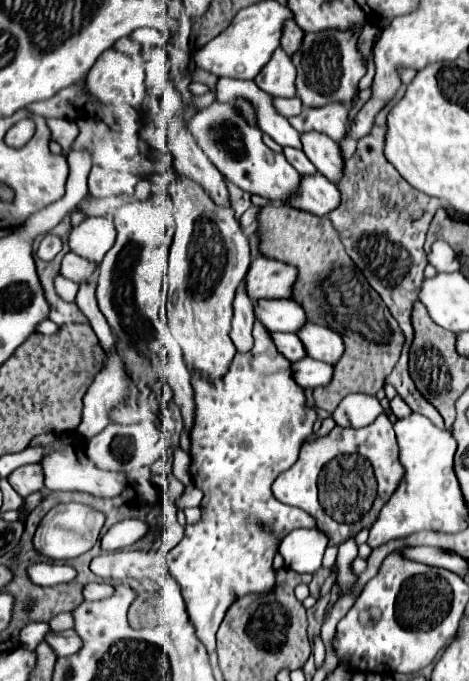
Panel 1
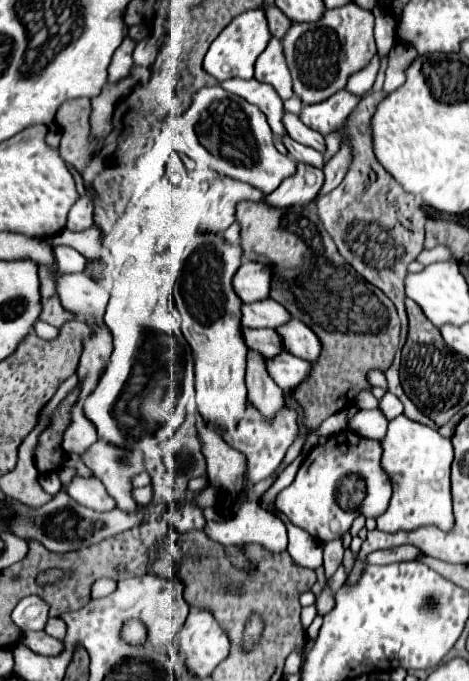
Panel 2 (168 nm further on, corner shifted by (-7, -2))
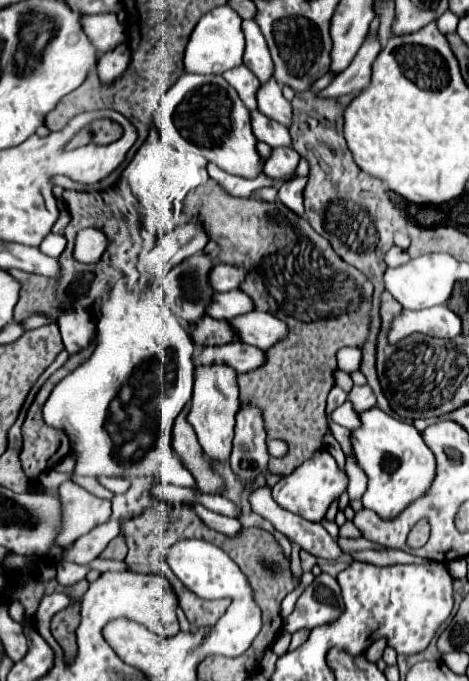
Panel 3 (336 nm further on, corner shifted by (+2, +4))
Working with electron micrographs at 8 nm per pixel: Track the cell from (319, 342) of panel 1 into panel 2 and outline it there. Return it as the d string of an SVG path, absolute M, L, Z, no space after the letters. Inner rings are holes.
M291 318L283 326L275 328L275 332L281 338L283 352L289 352L289 354L303 358L307 362L313 362L313 360L319 358L319 352L321 352L319 338L301 320Z

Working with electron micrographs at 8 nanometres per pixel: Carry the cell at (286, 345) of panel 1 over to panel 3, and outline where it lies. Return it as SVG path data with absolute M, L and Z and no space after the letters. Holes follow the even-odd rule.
M202 318L192 328L192 340L200 346L222 346L226 342L238 342L236 330L226 320L214 320L214 318Z

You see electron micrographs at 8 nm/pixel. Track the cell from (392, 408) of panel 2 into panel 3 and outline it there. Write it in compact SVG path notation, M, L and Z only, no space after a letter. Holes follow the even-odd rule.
M354 386L348 398L352 400L356 412L364 412L376 406L376 398L374 398L374 392L370 392L370 386Z

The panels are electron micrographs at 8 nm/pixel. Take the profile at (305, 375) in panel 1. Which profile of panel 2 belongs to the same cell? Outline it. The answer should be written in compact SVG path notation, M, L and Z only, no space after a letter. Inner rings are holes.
M281 352L279 356L265 358L265 368L279 388L291 390L309 376L311 364L305 360L299 360L297 356Z

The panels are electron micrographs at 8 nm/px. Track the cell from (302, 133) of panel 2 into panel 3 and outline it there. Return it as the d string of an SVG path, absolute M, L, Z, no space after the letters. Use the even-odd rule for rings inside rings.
M274 78L268 84L262 84L258 90L258 110L274 120L280 122L282 126L290 128L290 118L292 118L292 106L288 100L282 96L282 88L274 82Z

